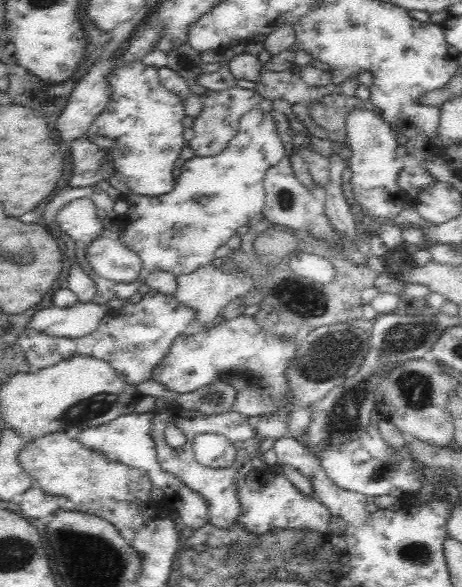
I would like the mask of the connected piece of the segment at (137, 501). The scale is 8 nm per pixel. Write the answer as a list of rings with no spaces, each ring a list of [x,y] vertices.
[[[65,432],[47,434],[24,443],[17,454],[19,467],[32,479],[31,488],[39,488],[46,494],[64,495],[75,502],[82,513],[98,516],[110,522],[116,529],[126,526],[137,531],[146,521],[156,519],[156,501],[148,498],[151,484],[148,475],[136,468],[119,462],[108,462],[94,450],[88,450],[76,439],[68,438]]]

